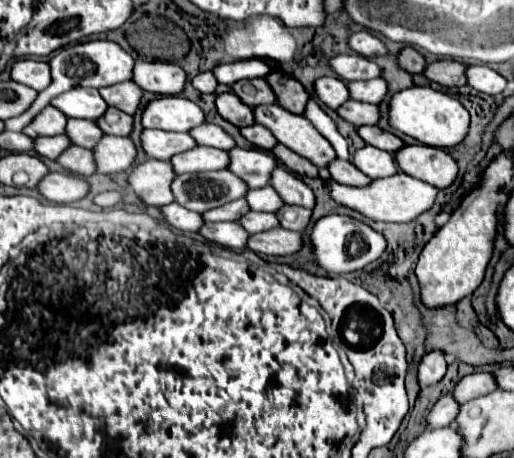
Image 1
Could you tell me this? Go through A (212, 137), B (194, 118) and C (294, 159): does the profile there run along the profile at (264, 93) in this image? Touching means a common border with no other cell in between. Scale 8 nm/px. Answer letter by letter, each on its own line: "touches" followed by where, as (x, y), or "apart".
A: apart
B: apart
C: apart

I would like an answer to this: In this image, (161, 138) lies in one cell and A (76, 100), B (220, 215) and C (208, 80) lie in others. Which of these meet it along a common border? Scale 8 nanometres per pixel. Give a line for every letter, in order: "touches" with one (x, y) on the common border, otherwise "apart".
A: apart
B: apart
C: apart

